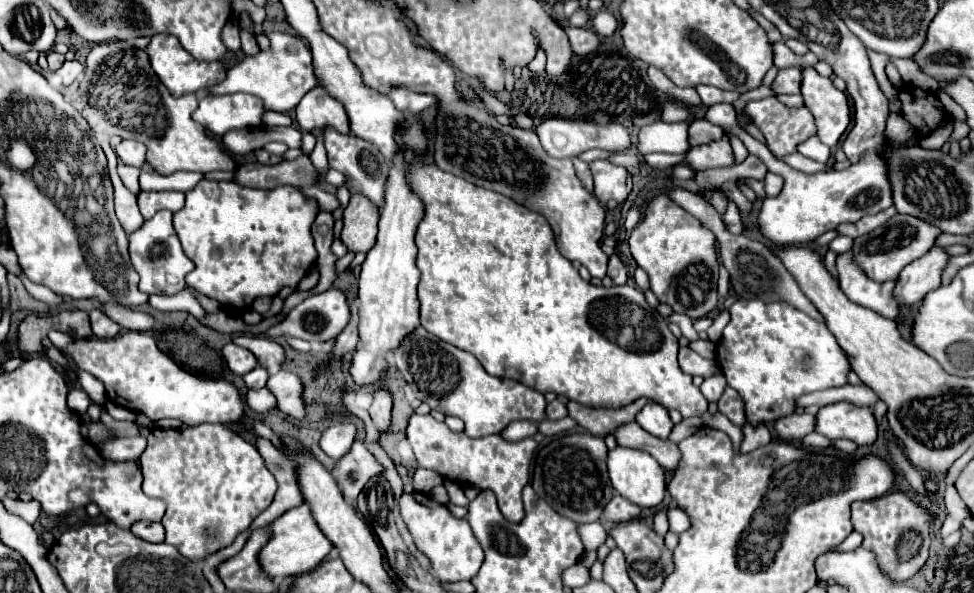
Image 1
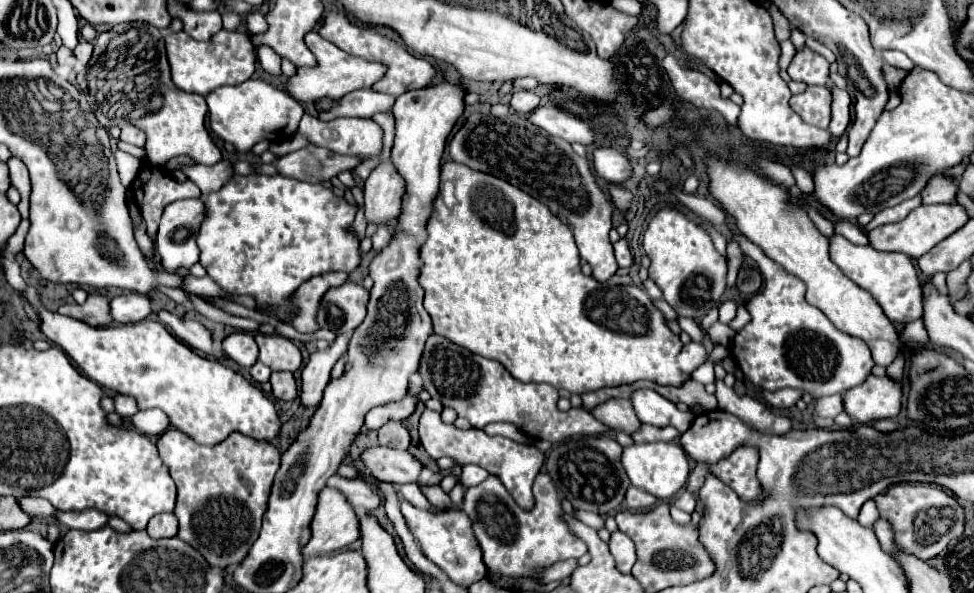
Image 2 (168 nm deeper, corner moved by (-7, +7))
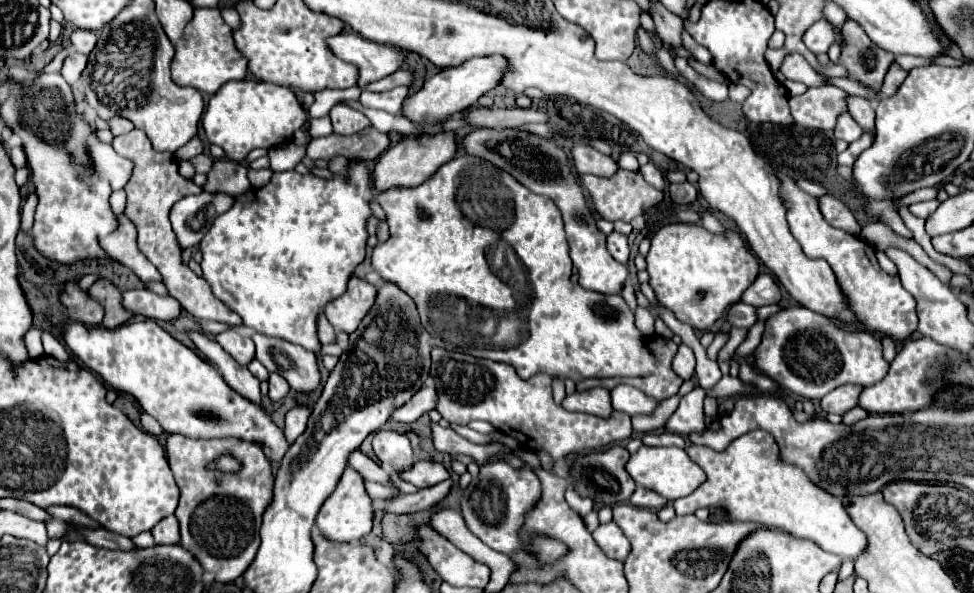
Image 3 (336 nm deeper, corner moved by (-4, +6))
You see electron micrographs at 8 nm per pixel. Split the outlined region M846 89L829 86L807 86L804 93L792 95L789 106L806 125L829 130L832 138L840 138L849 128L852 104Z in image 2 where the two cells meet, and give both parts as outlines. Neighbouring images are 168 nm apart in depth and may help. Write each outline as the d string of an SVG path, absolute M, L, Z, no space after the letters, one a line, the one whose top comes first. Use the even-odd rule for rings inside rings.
M834 84L828 86L830 94L830 114L829 133L832 138L840 138L849 128L851 113L849 110L852 104L851 94L846 89L836 87Z
M807 86L804 93L792 95L789 106L806 125L820 129L829 128L831 122L830 94L828 86Z

